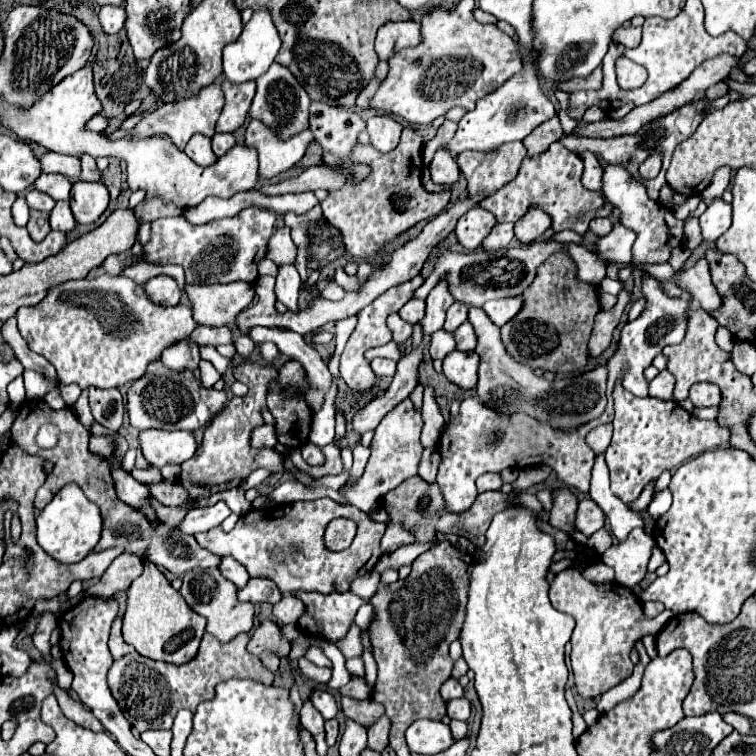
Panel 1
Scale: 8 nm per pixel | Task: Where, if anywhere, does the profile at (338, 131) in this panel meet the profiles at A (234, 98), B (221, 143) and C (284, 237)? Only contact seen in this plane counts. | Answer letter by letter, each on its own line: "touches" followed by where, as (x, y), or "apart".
A: apart
B: apart
C: apart

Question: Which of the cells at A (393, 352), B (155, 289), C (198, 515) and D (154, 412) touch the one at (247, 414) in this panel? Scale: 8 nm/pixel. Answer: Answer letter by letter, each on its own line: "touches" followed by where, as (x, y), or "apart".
A: apart
B: apart
C: touches (182, 518)
D: touches (214, 417)

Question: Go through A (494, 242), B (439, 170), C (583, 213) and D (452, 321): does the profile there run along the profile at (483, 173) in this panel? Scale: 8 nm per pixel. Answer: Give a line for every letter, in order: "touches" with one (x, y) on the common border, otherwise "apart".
A: apart
B: touches (458, 165)
C: touches (508, 182)
D: apart

